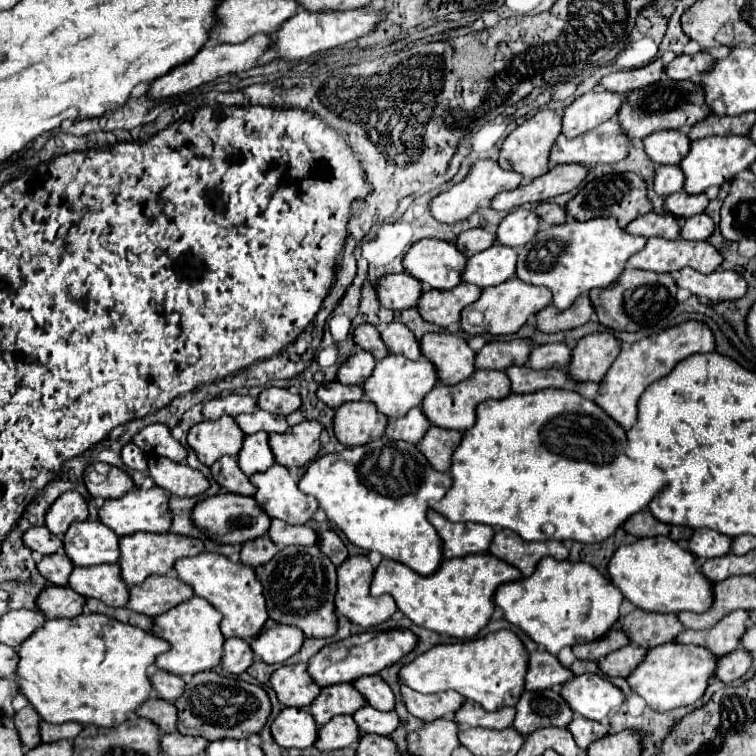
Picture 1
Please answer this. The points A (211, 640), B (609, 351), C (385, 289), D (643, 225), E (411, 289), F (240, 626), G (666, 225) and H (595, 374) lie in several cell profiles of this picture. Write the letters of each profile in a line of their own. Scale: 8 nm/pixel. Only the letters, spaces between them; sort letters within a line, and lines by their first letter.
A
B H
C E
D G
F

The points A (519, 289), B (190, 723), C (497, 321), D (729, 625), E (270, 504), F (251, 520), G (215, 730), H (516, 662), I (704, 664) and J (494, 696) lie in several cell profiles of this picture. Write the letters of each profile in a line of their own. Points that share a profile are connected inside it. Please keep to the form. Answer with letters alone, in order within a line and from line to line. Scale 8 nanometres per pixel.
A C
B G
D
E
F
H J
I

